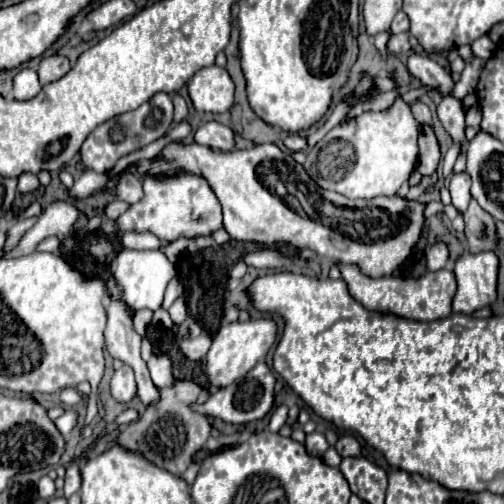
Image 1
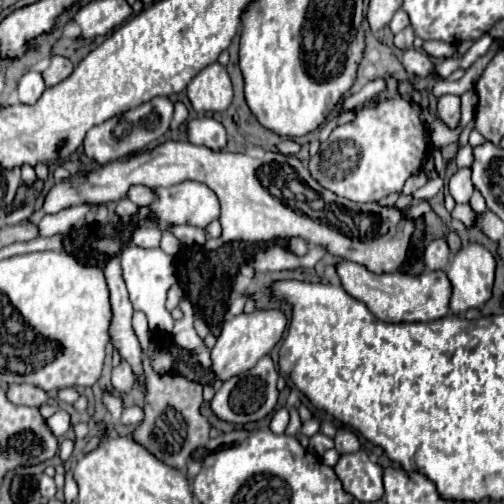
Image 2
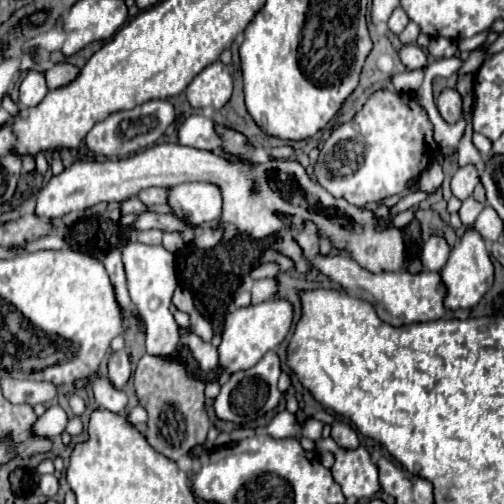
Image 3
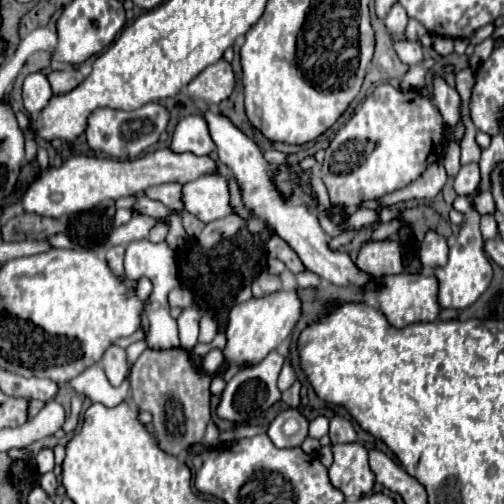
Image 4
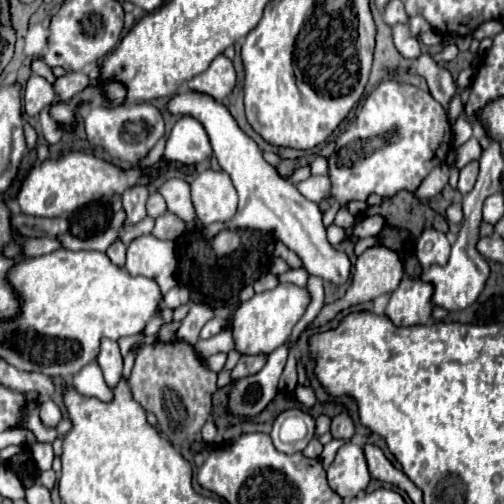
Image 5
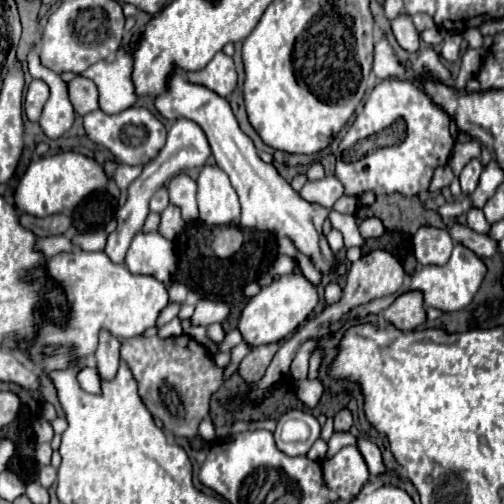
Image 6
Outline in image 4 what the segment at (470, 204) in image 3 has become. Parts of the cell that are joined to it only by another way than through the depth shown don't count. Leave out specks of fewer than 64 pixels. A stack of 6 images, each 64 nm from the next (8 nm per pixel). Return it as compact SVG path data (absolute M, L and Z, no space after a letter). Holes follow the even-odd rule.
M490 192L480 194L480 196L476 198L476 204L474 204L474 206L476 206L476 210L478 210L482 216L486 216L486 214L498 214L498 208L496 208Z

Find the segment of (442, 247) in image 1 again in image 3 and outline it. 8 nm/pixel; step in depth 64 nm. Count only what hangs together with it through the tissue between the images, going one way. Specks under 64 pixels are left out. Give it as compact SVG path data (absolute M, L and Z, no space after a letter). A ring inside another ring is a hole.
M430 236L422 248L424 270L440 272L448 260L448 254L450 254L450 248L448 248L446 240L442 236Z

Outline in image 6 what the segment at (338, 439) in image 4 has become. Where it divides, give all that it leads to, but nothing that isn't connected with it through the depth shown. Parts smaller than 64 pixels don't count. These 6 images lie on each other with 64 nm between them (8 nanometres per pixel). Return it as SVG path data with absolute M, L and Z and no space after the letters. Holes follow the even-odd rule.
M342 408L336 416L334 416L334 430L344 430L348 432L352 426L352 412L348 408Z

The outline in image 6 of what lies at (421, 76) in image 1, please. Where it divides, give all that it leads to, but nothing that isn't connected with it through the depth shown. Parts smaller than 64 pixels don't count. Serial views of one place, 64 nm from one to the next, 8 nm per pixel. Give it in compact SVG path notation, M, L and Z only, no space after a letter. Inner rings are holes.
M402 12L400 16L396 16L392 20L392 32L398 40L398 44L408 50L408 52L416 52L420 46L420 36L416 32L416 26L412 24L412 18L408 16L408 12Z

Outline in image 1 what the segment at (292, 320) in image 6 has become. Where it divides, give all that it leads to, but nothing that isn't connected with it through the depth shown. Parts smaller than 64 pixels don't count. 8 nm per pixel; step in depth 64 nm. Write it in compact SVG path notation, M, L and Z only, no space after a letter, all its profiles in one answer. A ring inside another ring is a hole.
M250 318L246 322L236 320L230 324L224 324L218 330L218 334L212 342L212 348L208 350L206 360L204 360L210 384L222 388L222 386L232 384L236 378L246 376L246 372L252 370L258 360L266 358L268 350L276 342L276 336L278 336L278 324L272 318L256 318L256 320Z

